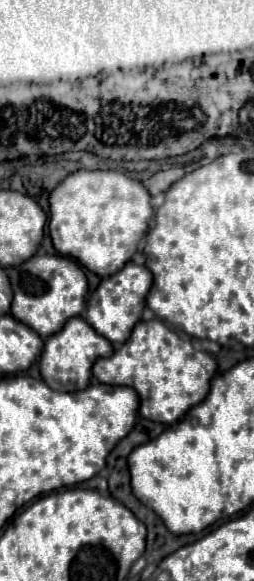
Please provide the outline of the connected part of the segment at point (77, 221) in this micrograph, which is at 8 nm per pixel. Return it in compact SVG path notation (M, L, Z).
M79 169L69 173L51 193L49 193L49 237L53 247L67 257L77 259L85 269L99 277L113 275L131 259L137 251L137 243L145 237L153 209L149 203L147 189L137 181L119 171L87 171Z

